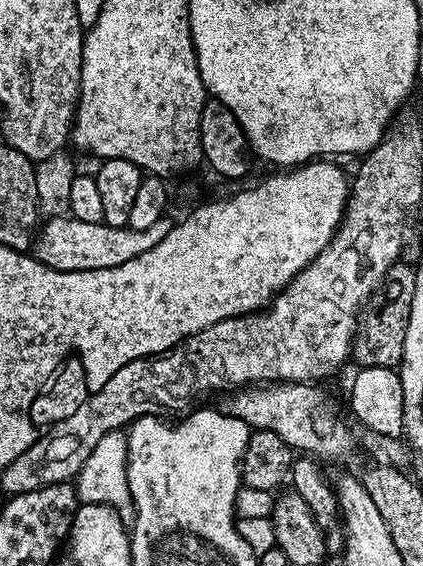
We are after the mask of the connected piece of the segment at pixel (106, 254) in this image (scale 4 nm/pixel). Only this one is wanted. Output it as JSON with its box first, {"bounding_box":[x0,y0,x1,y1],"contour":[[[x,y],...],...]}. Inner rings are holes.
{"bounding_box":[32,214,177,271],"contour":[[[170,214],[154,220],[146,229],[108,226],[101,222],[82,221],[71,215],[47,219],[33,237],[32,255],[55,271],[92,271],[118,267],[128,260],[150,251],[173,231],[177,221]]]}

